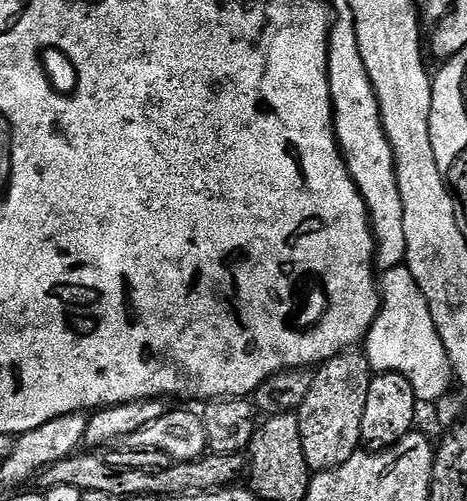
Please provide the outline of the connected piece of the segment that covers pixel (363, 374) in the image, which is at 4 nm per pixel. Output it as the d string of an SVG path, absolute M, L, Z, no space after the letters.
M350 351L325 362L313 373L310 391L296 414L301 424L301 442L307 467L314 474L339 468L362 448L363 410L367 408L367 391L371 380L369 361L364 352Z

